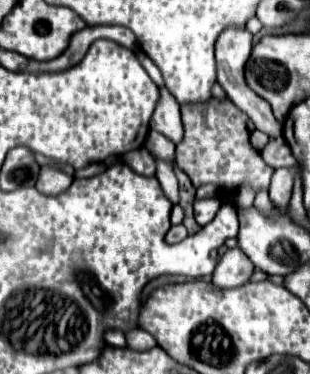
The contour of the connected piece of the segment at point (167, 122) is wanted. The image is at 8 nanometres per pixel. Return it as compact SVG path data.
M160 89L160 103L152 115L150 127L162 135L166 135L170 141L180 143L184 137L182 121L180 121L180 105L170 97L170 91Z

